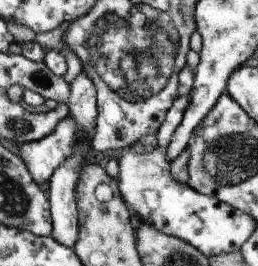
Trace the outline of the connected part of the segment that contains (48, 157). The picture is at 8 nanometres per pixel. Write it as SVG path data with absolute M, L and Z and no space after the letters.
M71 116L63 118L55 132L39 141L17 144L19 158L37 186L47 187L53 172L69 158L77 144L77 130Z

